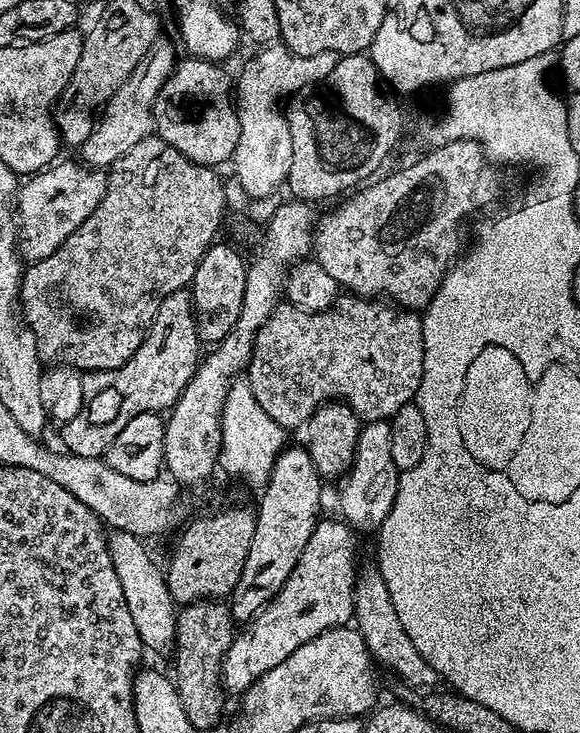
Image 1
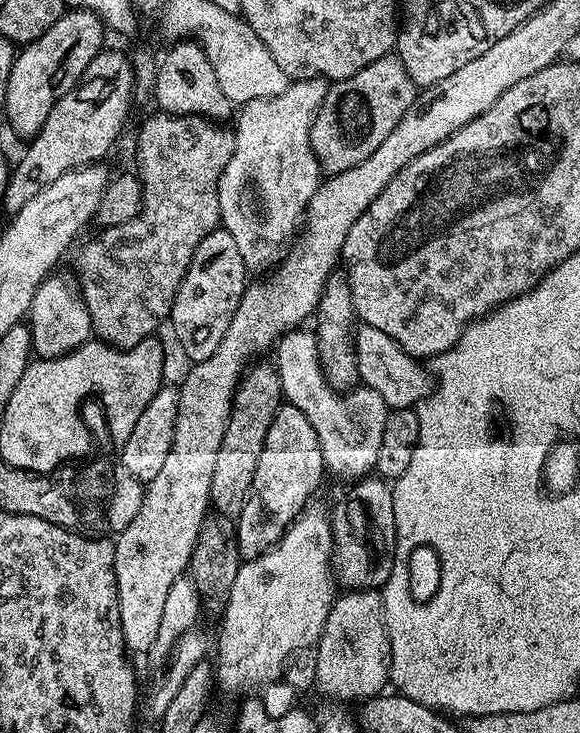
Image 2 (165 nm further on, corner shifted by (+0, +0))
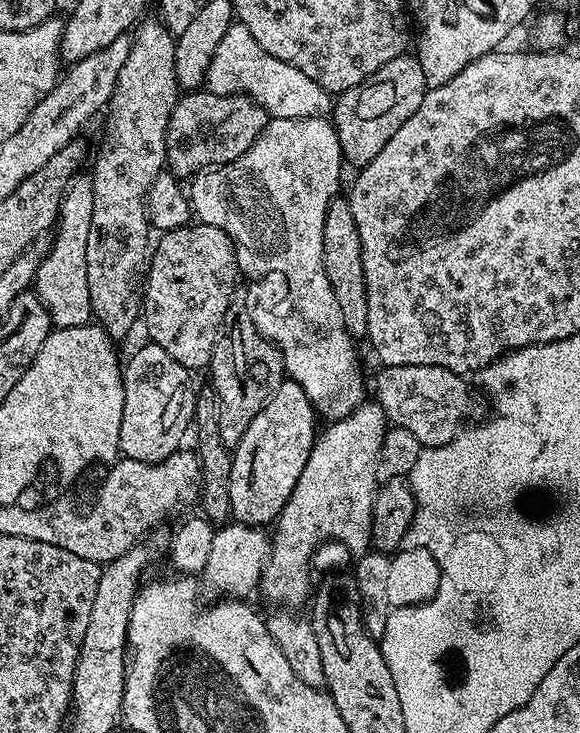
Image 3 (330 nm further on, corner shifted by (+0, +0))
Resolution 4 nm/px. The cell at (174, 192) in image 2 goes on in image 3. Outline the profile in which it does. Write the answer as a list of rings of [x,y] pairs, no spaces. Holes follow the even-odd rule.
[[[207,90],[189,91],[177,99],[168,119],[167,167],[177,178],[192,178],[205,170],[228,164],[250,150],[269,119],[264,107],[248,96],[223,96]]]

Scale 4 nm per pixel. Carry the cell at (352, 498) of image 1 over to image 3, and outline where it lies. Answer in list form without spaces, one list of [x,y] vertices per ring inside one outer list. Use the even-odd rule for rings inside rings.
[[[307,116],[306,118],[286,118],[285,120],[269,119],[268,124],[262,130],[262,134],[236,160],[228,164],[221,164],[211,170],[205,170],[191,181],[190,187],[190,208],[195,219],[201,224],[209,224],[218,230],[225,232],[236,245],[236,267],[249,280],[252,285],[248,288],[247,307],[252,314],[252,321],[257,332],[271,340],[284,359],[284,370],[287,379],[298,382],[302,390],[306,390],[306,398],[310,398],[313,408],[321,417],[325,416],[325,421],[342,420],[352,413],[360,404],[365,403],[364,396],[364,376],[356,369],[356,352],[352,349],[354,337],[348,333],[342,318],[342,310],[338,306],[338,301],[334,298],[334,290],[330,290],[330,278],[326,278],[326,270],[322,262],[322,226],[326,220],[326,210],[332,200],[337,199],[340,188],[340,143],[336,137],[336,129],[332,127],[331,119],[323,116]]]

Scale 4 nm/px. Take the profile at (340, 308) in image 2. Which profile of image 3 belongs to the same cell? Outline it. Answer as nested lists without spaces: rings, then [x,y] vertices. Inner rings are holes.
[[[347,199],[332,200],[326,210],[326,220],[322,226],[322,262],[326,278],[330,278],[330,290],[334,290],[334,298],[342,310],[346,330],[354,338],[367,337],[368,303],[366,278],[362,270],[362,242],[358,238],[358,226],[354,226],[354,214]]]

